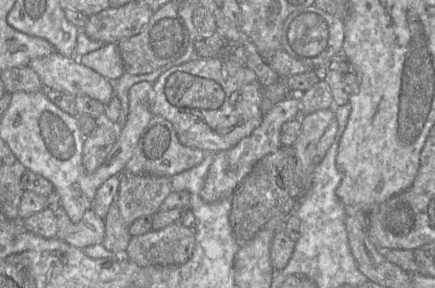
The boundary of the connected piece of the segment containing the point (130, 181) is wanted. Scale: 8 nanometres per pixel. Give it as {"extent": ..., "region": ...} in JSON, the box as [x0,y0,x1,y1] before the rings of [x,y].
{"extent":[116,170,172,225],"region":[[[126,170],[119,175],[116,203],[126,225],[136,219],[154,215],[172,192],[170,178],[147,174],[133,174]]]}

